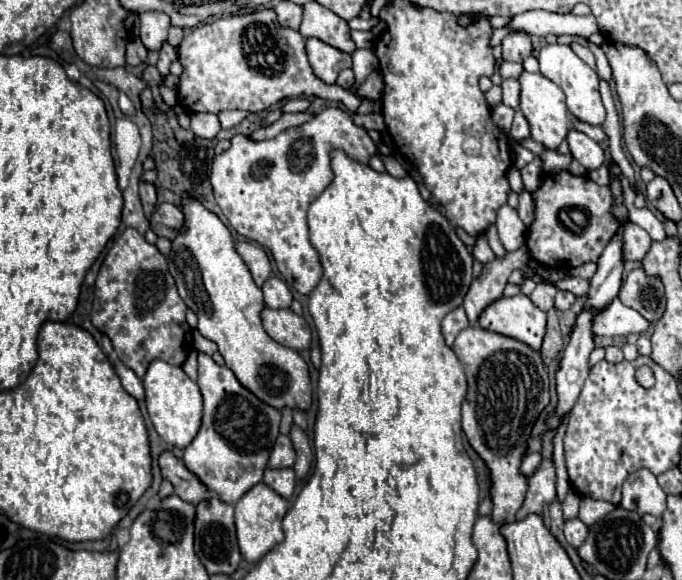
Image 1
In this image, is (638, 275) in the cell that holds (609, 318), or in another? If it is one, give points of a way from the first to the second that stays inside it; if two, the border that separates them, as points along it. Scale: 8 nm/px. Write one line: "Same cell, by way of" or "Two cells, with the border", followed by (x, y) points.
Two cells, with the border (618, 298), (622, 300), (624, 305), (635, 309), (652, 323)

